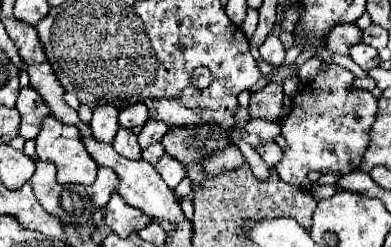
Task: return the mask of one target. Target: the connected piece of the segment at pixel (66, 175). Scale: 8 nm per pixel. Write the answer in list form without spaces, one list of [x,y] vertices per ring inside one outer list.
[[[48,116],[46,122],[42,122],[42,130],[36,136],[36,158],[44,160],[44,162],[52,162],[58,168],[58,182],[60,184],[82,184],[82,186],[90,186],[96,180],[96,162],[90,158],[90,154],[86,152],[86,148],[82,146],[80,140],[80,132],[76,126],[64,124],[54,116]]]

